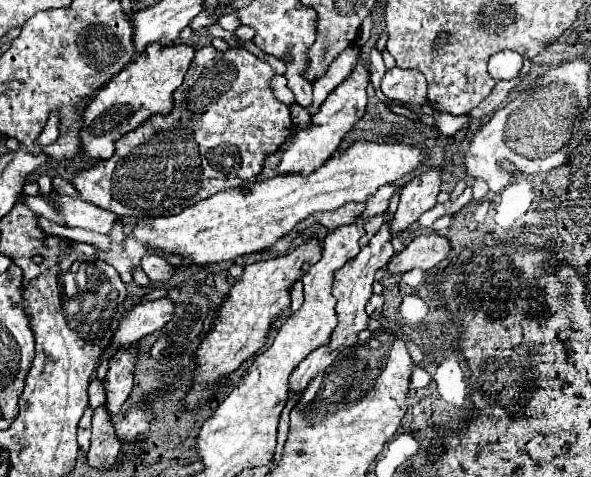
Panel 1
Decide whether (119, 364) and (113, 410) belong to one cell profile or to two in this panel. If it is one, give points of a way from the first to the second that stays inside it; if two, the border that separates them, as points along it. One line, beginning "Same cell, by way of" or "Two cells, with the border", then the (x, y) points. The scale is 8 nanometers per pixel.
Same cell, by way of (112, 379), (116, 398)

